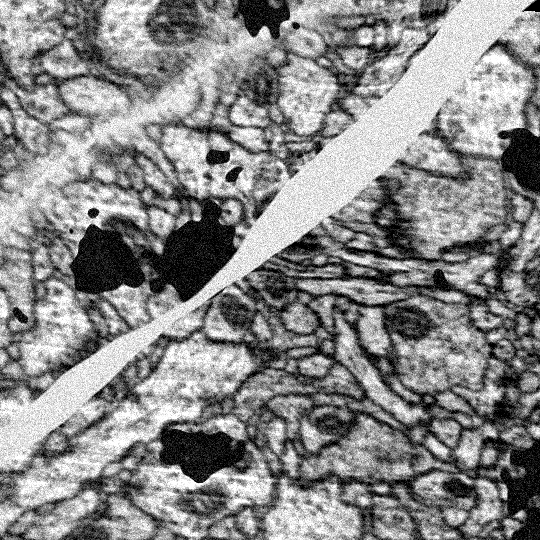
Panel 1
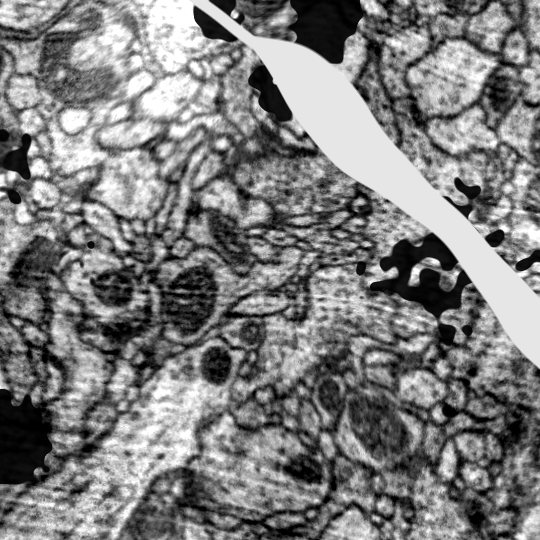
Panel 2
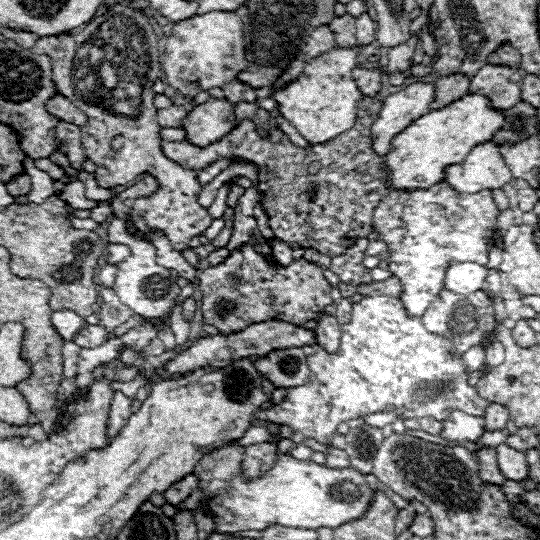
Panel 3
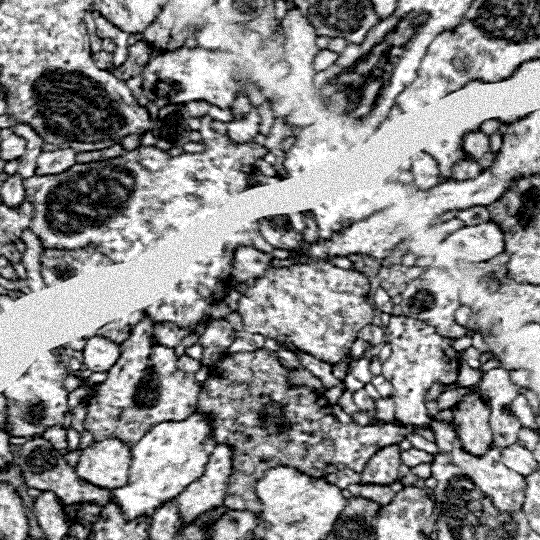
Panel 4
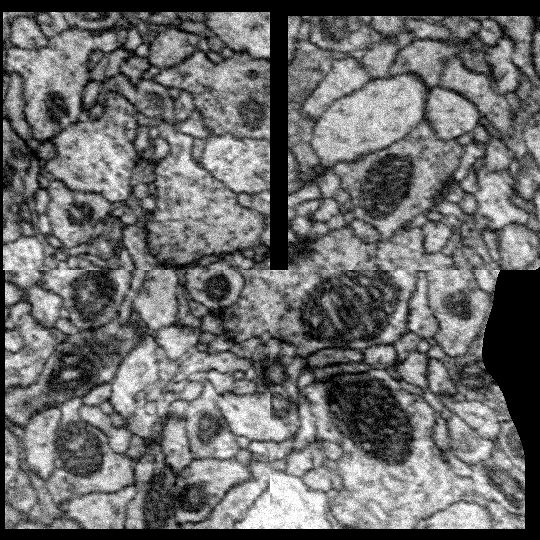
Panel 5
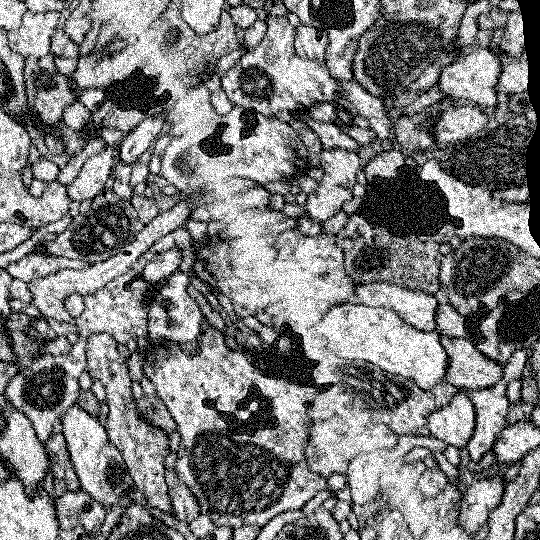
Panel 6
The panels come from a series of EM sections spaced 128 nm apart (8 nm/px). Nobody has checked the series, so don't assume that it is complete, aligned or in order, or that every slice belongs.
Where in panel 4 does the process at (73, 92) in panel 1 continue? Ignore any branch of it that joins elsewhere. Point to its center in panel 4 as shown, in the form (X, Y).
(382, 467)

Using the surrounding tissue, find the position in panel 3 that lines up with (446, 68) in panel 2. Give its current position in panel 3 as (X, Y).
(457, 120)

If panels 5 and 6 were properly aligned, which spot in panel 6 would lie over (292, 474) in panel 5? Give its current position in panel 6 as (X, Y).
(59, 514)

